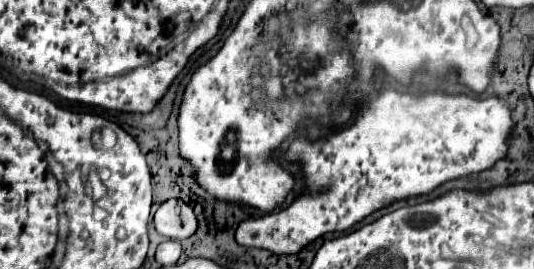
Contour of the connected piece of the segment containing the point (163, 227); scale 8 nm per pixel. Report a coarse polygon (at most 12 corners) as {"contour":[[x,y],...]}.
{"contour":[[167,200],[153,218],[171,240],[195,234],[197,218],[183,200]]}

